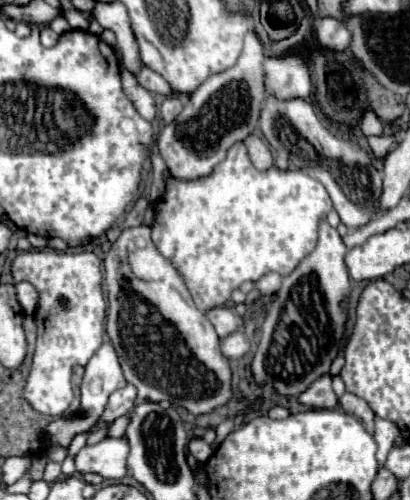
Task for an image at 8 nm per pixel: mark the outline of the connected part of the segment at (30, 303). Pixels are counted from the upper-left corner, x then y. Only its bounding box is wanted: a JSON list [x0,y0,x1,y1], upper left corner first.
[16,283,38,315]

